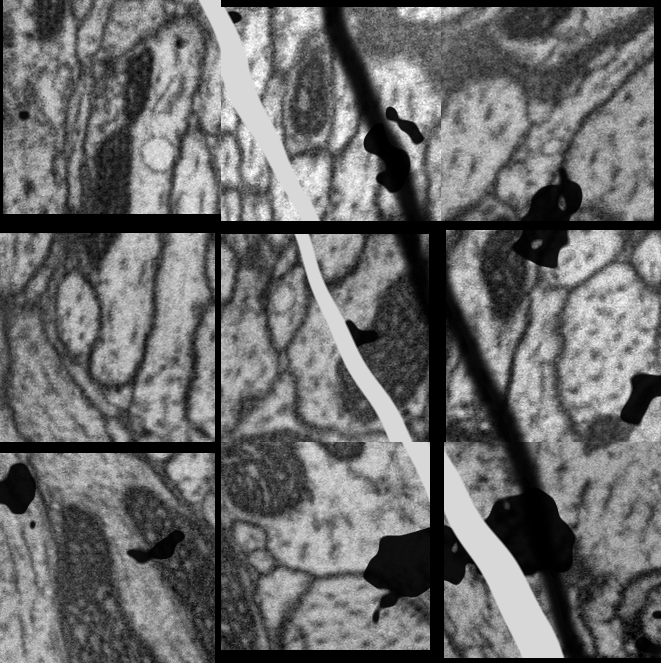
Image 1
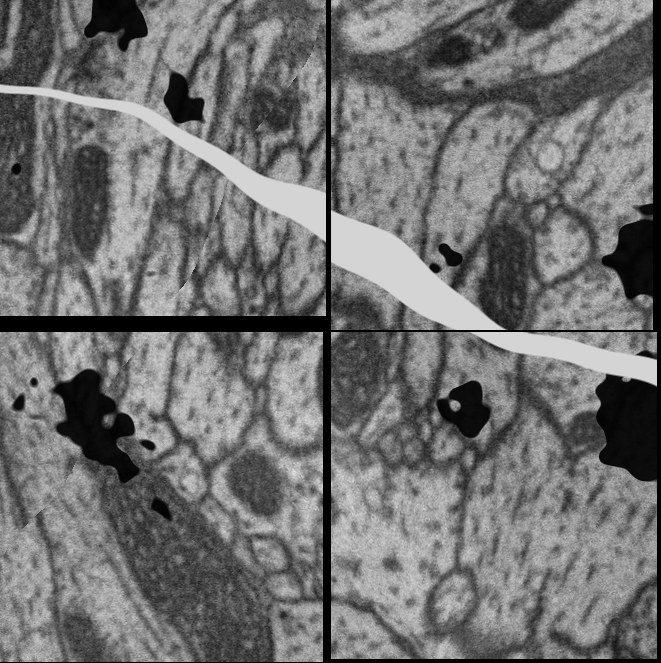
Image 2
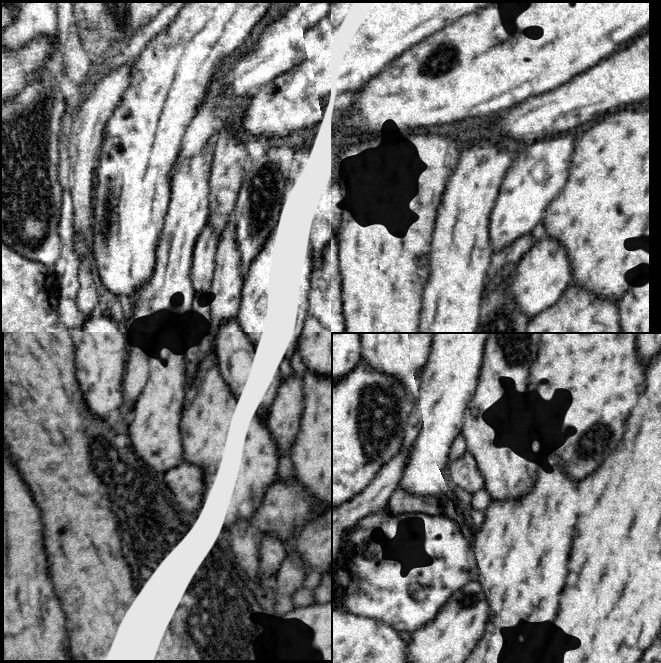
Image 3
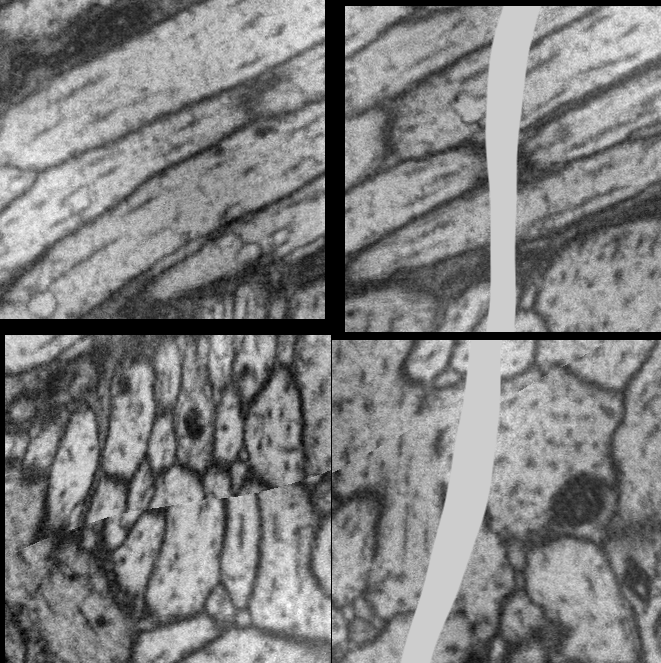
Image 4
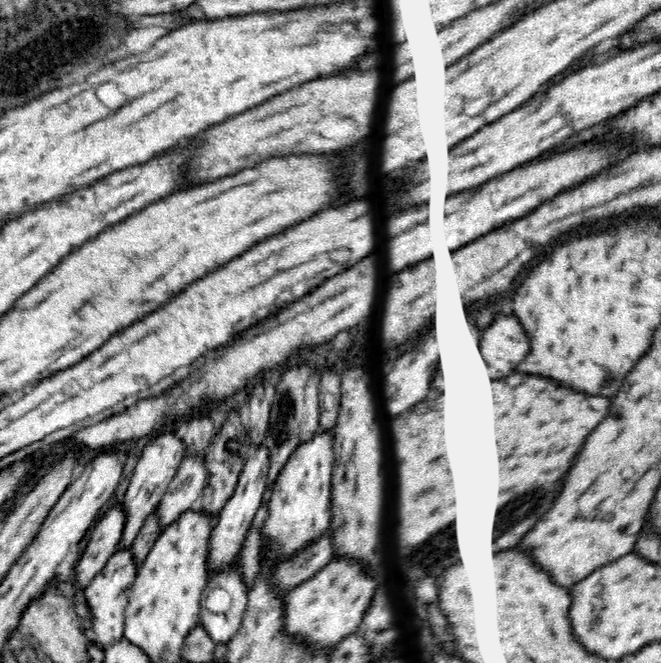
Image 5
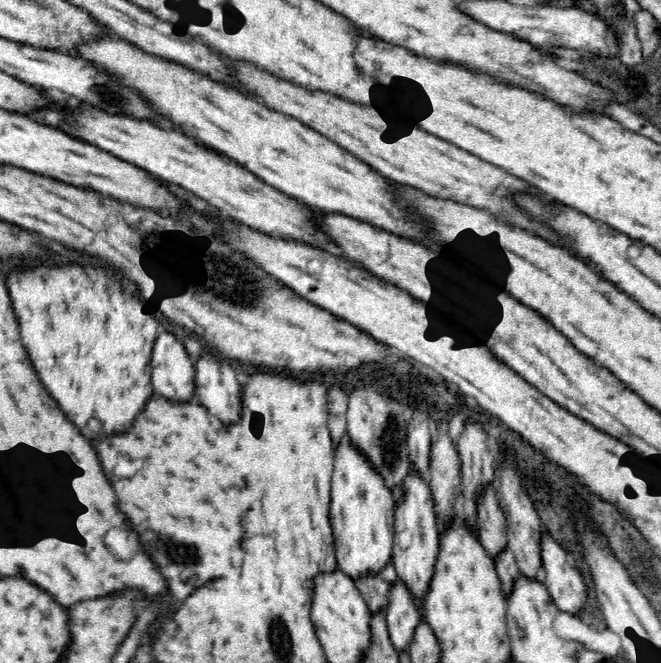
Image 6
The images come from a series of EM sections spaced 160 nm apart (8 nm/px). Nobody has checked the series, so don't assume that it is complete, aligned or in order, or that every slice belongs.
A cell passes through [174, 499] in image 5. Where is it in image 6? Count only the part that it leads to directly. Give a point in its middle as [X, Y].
[491, 531]

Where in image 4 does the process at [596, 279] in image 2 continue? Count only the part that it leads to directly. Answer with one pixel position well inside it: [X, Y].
[545, 443]

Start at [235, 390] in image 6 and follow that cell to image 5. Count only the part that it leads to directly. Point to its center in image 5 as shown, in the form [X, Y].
[408, 384]

